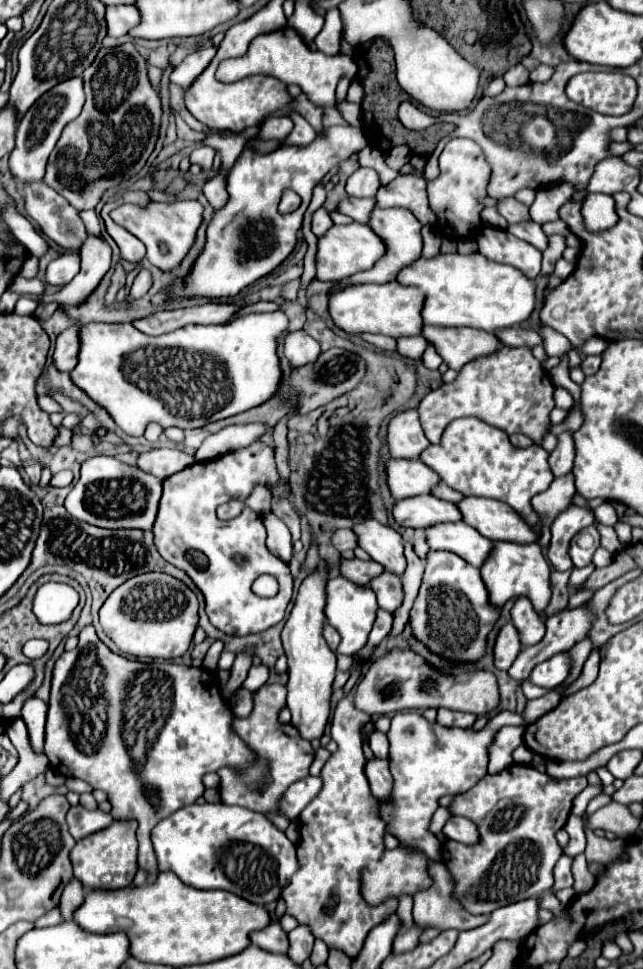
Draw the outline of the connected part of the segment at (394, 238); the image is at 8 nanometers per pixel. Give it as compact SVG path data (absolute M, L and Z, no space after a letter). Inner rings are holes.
M375 209L369 221L369 227L381 235L381 239L385 239L385 245L389 247L389 253L385 253L385 259L379 259L375 263L373 269L369 271L361 271L359 275L353 275L349 279L343 281L341 287L345 285L357 285L357 283L391 283L397 279L397 273L403 267L409 267L411 263L415 263L421 257L421 223L405 209Z

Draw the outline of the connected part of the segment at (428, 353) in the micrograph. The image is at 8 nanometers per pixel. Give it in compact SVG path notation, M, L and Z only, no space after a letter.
M429 343L427 345L427 349L425 349L425 353L423 353L423 363L425 363L425 367L429 367L429 369L437 369L439 365L441 365L441 355L435 351L435 347Z

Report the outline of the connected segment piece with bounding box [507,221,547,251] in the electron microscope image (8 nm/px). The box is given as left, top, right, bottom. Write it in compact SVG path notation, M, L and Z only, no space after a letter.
M529 221L529 223L519 223L519 225L509 225L507 231L509 231L511 235L515 235L515 237L527 241L527 243L531 243L531 245L537 247L539 251L545 251L545 249L547 249L547 235L543 233L541 225L533 223L533 221Z

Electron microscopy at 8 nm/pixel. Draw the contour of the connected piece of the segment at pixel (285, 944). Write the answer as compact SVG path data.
M273 921L269 927L265 927L261 931L255 931L253 943L271 953L287 953L289 951L289 937L281 929L279 921Z

